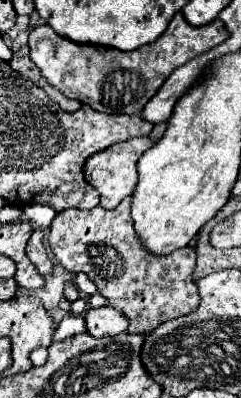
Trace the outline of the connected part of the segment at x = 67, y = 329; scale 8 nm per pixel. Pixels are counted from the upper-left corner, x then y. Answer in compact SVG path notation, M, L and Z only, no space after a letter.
M66 316L58 328L56 328L56 334L54 334L54 342L56 340L62 340L62 336L72 336L72 334L78 334L78 332L84 332L86 326L84 326L84 316Z

